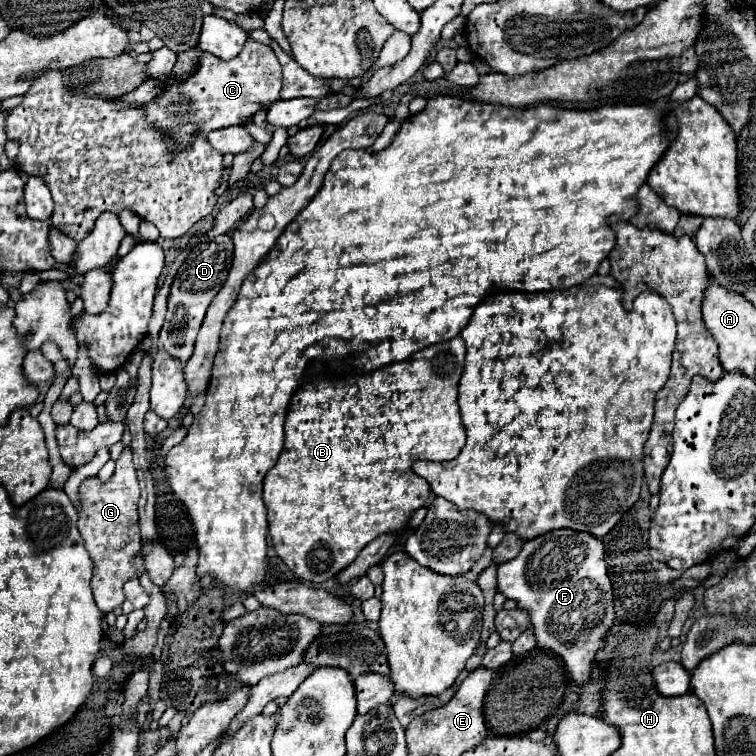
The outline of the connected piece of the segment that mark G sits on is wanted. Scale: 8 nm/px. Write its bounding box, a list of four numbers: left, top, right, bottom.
[77,445,141,615]

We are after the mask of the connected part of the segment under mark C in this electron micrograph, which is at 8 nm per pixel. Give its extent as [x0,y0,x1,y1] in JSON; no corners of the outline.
[145,39,281,147]

